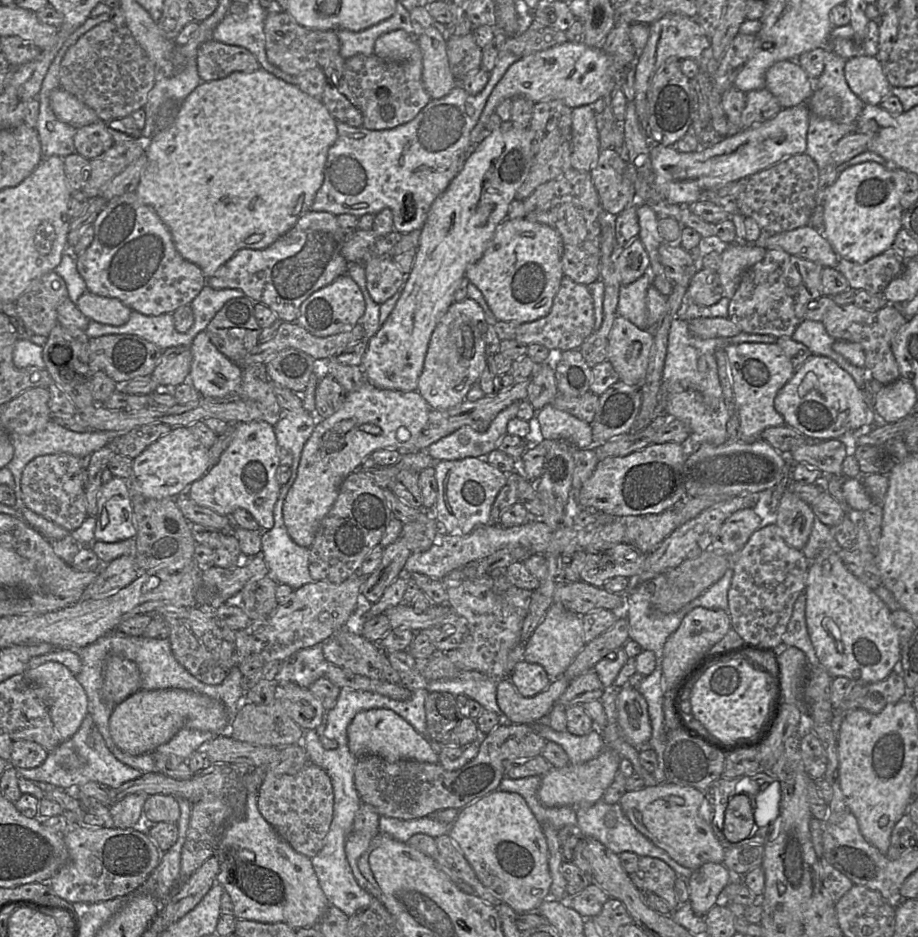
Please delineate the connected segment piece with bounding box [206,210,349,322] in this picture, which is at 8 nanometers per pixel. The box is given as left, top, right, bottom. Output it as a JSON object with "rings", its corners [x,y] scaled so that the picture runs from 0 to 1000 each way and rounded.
{"rings":[[[337,224],[314,248],[291,265],[259,267],[232,295],[225,298],[224,303],[233,308],[263,309],[276,322],[282,322],[293,328],[302,336],[303,342],[321,344],[331,320],[368,296],[378,292],[380,281],[371,271],[376,251],[368,240],[365,229],[359,226]]]}

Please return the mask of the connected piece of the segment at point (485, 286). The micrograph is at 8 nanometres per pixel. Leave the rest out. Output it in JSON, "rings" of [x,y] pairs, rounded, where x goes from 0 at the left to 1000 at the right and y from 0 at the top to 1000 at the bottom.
{"rings":[[[552,232],[541,240],[526,272],[507,293],[524,311],[541,342],[577,344],[595,337],[601,328],[614,295],[612,272],[612,253],[605,243],[573,233]]]}

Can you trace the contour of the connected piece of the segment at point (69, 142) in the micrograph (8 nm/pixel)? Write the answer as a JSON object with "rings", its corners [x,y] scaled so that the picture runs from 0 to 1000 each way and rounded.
{"rings":[[[113,14],[106,18],[95,19],[95,21],[87,29],[85,29],[70,45],[69,49],[63,54],[61,61],[58,63],[51,76],[51,79],[49,80],[47,84],[45,95],[40,101],[40,106],[42,108],[42,122],[41,122],[41,128],[40,128],[38,139],[42,146],[42,150],[45,154],[45,162],[48,169],[52,169],[56,166],[63,166],[66,169],[71,169],[74,165],[83,163],[83,159],[81,156],[81,145],[84,138],[80,137],[75,132],[72,132],[65,129],[60,124],[54,112],[54,100],[58,96],[65,93],[65,89],[64,89],[65,67],[71,57],[73,55],[73,53],[78,48],[81,48],[90,36],[93,36],[95,33],[97,33],[99,30],[103,29],[105,27],[108,27],[111,23],[118,22],[119,19],[120,19],[119,14]]]}

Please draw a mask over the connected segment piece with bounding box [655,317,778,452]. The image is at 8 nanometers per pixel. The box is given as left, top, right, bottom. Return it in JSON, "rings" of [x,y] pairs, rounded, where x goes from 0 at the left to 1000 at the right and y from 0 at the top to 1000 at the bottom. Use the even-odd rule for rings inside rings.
{"rings":[[[733,338],[721,398],[720,428],[714,435],[714,444],[725,443],[730,447],[743,449],[751,456],[752,464],[746,473],[751,482],[758,481],[766,473],[785,475],[793,471],[791,455],[795,447],[795,440],[788,425],[779,377],[783,372],[789,374],[794,368],[815,365],[847,367],[847,361],[808,353],[798,360],[765,362],[753,356],[749,343]],[[763,382],[769,383],[771,391],[769,398],[760,394]]]}

